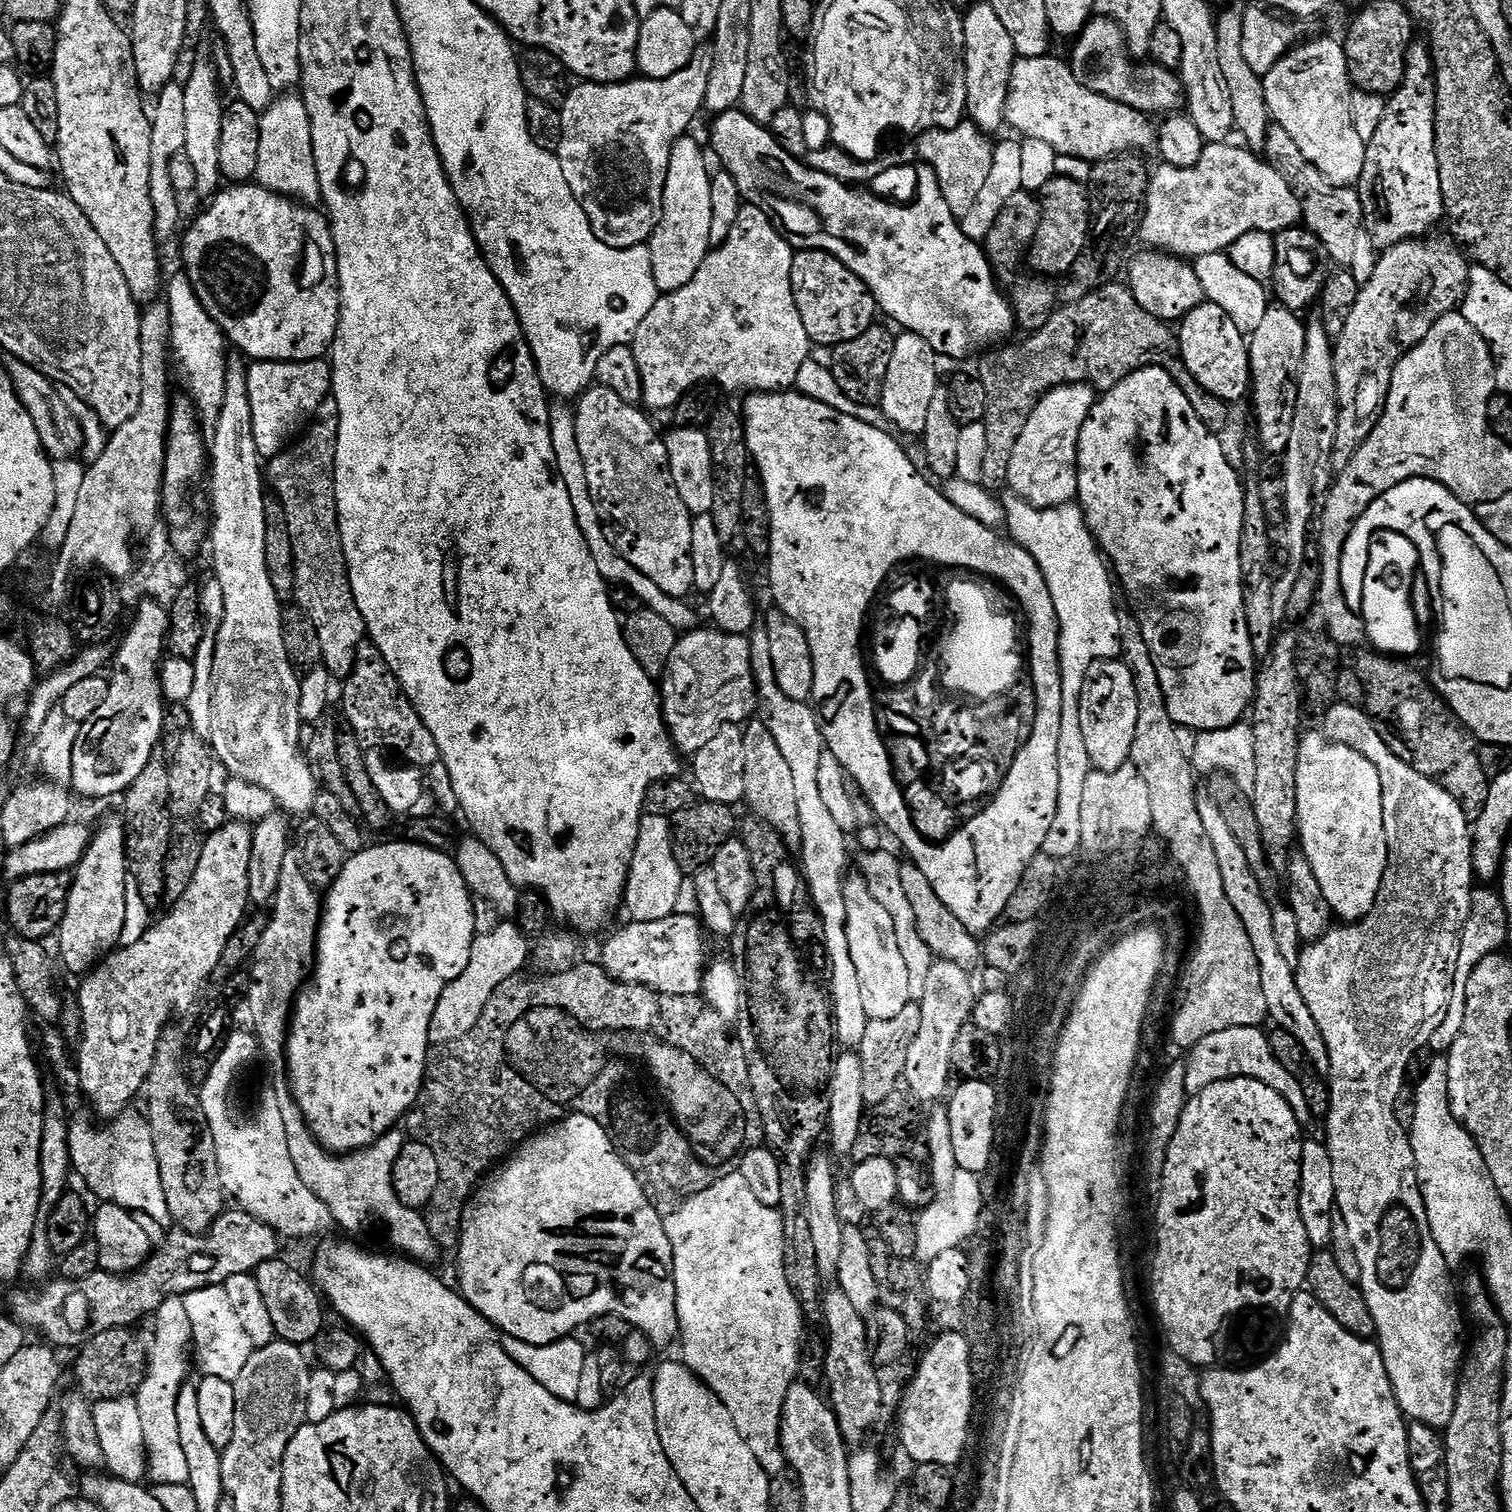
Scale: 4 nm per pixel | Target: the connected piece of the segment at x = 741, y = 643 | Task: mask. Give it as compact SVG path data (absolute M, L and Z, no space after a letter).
M697 626L677 639L667 672L660 682L660 708L664 711L664 725L672 735L677 752L688 758L702 750L702 746L706 746L706 742L710 742L710 738L714 738L724 724L743 725L757 715L759 707L748 637L726 634L715 626L707 627Z

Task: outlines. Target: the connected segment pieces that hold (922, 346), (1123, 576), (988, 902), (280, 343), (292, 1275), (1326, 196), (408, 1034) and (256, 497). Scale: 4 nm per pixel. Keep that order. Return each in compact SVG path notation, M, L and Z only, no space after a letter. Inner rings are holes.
M901 331L896 336L894 355L890 358L890 370L886 370L886 382L878 408L883 412L885 421L889 425L892 423L891 427L897 433L905 432L908 436L923 437L930 402L938 387L936 363L937 354L930 342L926 342L926 338L918 338L918 334L906 331Z
M1149 366L1130 374L1118 386L1114 386L1106 393L1103 393L1097 399L1096 404L1090 410L1086 422L1082 426L1082 434L1078 434L1078 458L1076 459L1076 477L1078 478L1078 490L1076 491L1076 500L1080 509L1084 511L1084 520L1088 523L1088 528L1092 531L1092 536L1103 555L1110 561L1111 571L1115 579L1124 587L1124 592L1128 595L1128 600L1132 603L1131 611L1134 613L1136 620L1140 623L1142 636L1146 638L1146 646L1154 658L1154 666L1158 670L1158 682L1162 682L1162 694L1166 698L1166 706L1170 710L1170 718L1181 729L1196 728L1197 733L1209 732L1210 730L1222 730L1235 724L1241 723L1245 719L1246 713L1251 709L1253 700L1256 699L1256 674L1258 671L1258 658L1254 654L1254 648L1250 642L1250 630L1246 626L1246 606L1244 605L1244 583L1242 582L1242 562L1240 561L1240 543L1242 542L1242 522L1244 521L1244 489L1245 485L1240 484L1240 476L1236 473L1234 465L1228 461L1228 456L1224 453L1224 448L1220 445L1221 437L1215 432L1211 432L1206 426L1202 426L1202 418L1194 414L1194 406L1190 406L1190 398L1182 394L1182 390L1170 378L1166 369L1159 366Z
M795 390L754 392L745 400L748 401L744 404L744 410L742 409L744 442L748 445L748 454L755 471L756 468L760 471L757 472L758 478L764 484L766 502L770 506L770 518L772 519L772 541L766 553L768 584L770 587L776 588L775 607L790 618L794 618L794 622L798 622L798 626L802 626L802 630L806 634L806 642L810 642L810 654L814 658L814 690L811 703L818 709L820 732L824 736L825 749L832 752L841 763L843 771L850 777L851 783L854 782L860 787L857 788L859 795L868 801L875 819L881 820L904 843L905 850L912 855L909 856L911 863L917 864L922 870L922 874L926 874L926 878L930 878L930 886L934 886L934 894L938 894L938 898L942 898L942 902L946 902L946 906L950 906L950 914L954 914L954 918L958 918L958 922L962 922L962 926L966 926L966 930L970 930L974 934L987 934L1001 923L1006 906L1010 902L1010 894L1014 894L1014 890L1018 890L1018 882L1028 863L1042 851L1046 842L1046 833L1050 830L1050 826L1054 822L1054 814L1058 810L1058 734L1062 722L1062 670L1060 669L1060 623L1058 614L1054 610L1054 598L1050 598L1050 586L1046 586L1046 578L1042 574L1042 570L1038 570L1038 562L1034 562L1034 558L1030 558L1030 554L1026 550L1022 550L1020 544L1005 538L999 531L982 526L982 522L970 518L970 514L962 514L962 510L958 510L958 506L954 506L954 502L950 502L941 489L939 492L935 488L937 485L923 471L920 473L916 469L915 462L908 457L907 450L895 440L897 437L891 431L884 432L883 427L875 428L862 422L859 415L839 412L814 398L803 396L801 392ZM906 558L926 558L927 563L933 566L968 564L970 571L985 572L990 579L1001 580L1006 587L1016 588L1016 596L1020 599L1020 603L1017 604L1015 612L1014 609L1008 608L1006 601L1000 600L999 586L991 584L986 577L975 576L968 570L958 570L958 578L956 578L956 570L954 570L954 580L958 580L958 586L952 588L950 570L941 570L936 575L934 618L929 620L926 625L927 631L936 636L936 648L932 648L932 656L924 656L924 672L948 672L948 664L944 664L944 660L948 660L950 652L944 652L944 644L950 644L950 640L1012 640L1014 642L1016 670L1014 670L1010 684L992 694L980 696L980 694L972 692L972 696L976 696L976 700L988 700L988 696L1000 696L1000 692L1008 692L1008 700L1015 700L1017 704L960 704L960 712L964 712L964 708L968 708L968 716L980 716L980 720L984 720L984 716L988 716L988 712L996 712L996 720L1000 720L1000 716L1004 716L1004 724L996 724L996 728L1008 728L1008 732L996 732L996 736L1008 736L1008 740L992 740L992 732L988 732L988 740L984 740L984 756L988 756L988 752L992 752L992 744L996 744L996 764L1004 764L1004 768L992 768L992 772L984 772L984 768L972 768L972 764L988 764L988 760L984 760L984 756L960 756L960 760L964 760L964 768L968 768L968 772L964 772L964 768L960 768L960 760L956 760L956 756L928 756L928 744L924 744L924 748L920 748L920 724L936 724L936 720L940 720L940 704L936 704L936 708L932 708L932 704L869 703L868 688L864 681L864 671L861 671L860 655L858 654L858 638L865 635L866 632L864 611L874 604L874 597L879 593L880 585L889 572L893 572L896 565L905 563ZM1035 684L1041 684L1036 689L1040 693L1042 722L1038 722L1038 734L1034 734L1033 740L1028 743L1028 748L1024 748L1024 753L1020 753L1020 720L1018 719L1022 712L1020 703L1031 695L1032 685ZM928 708L932 708L932 716L924 716L924 712L928 712ZM916 800L944 800L944 804L916 804ZM956 800L972 800L972 804L956 804Z
M255 182L221 187L207 204L208 209L184 236L182 272L194 286L198 302L214 318L231 347L233 344L241 348L252 362L306 362L327 357L340 321L340 283L331 220L319 207L279 196ZM235 248L249 252L260 268L244 268L242 261L232 260Z
M284 1258L262 1262L262 1266L256 1268L254 1275L262 1299L266 1301L270 1318L274 1321L277 1337L301 1346L308 1346L315 1342L326 1327L326 1321L324 1321L326 1304L317 1285L309 1277L308 1281L294 1265L287 1264Z
M1295 158L1286 167L1286 175L1300 200L1300 210L1303 223L1309 232L1320 239L1320 247L1326 253L1327 259L1336 264L1349 266L1357 249L1357 237L1364 228L1364 211L1360 201L1359 191L1351 187L1337 188L1327 182L1322 182L1317 168L1309 167L1303 159Z
M376 844L365 846L362 851L351 853L344 861L342 874L332 887L327 889L322 900L322 915L320 917L320 933L316 936L316 963L310 977L310 982L300 989L299 996L292 1009L292 1018L288 1026L288 1042L286 1045L286 1076L292 1079L290 1091L296 1099L296 1105L302 1110L308 1129L316 1136L316 1140L324 1147L324 1151L333 1154L357 1152L359 1148L368 1148L382 1134L393 1131L396 1124L407 1117L415 1106L420 1088L424 1085L424 1071L430 1045L430 1018L434 1018L434 1006L438 1006L438 998L442 998L442 990L470 962L470 950L476 941L474 926L474 899L469 892L462 874L458 870L455 859L449 853L439 852L421 844Z
M234 358L228 360L228 369L226 370L226 394L222 397L222 406L220 407L220 413L216 419L216 427L211 429L210 436L212 436L212 442L210 441L210 474L212 470L212 534L210 530L210 548L212 544L212 572L214 577L220 586L222 586L222 622L220 629L217 631L217 642L214 646L214 674L212 675L212 681L214 682L214 706L212 707L212 717L210 718L210 747L214 753L215 759L220 760L229 768L231 775L237 780L245 780L250 782L254 786L260 786L262 790L266 790L270 795L275 798L277 805L285 813L293 814L292 812L304 812L300 814L308 814L312 812L312 807L316 801L316 794L318 791L318 785L314 774L310 774L310 766L308 765L305 753L302 751L302 732L300 736L300 728L302 729L302 721L298 714L298 698L300 697L300 676L298 675L297 669L292 667L291 660L288 659L286 654L286 646L282 642L282 597L276 593L274 586L270 586L270 574L266 574L266 506L264 501L266 499L266 476L262 471L262 457L258 454L258 446L254 446L254 422L250 419L250 406L248 405L248 369L243 359L234 360Z

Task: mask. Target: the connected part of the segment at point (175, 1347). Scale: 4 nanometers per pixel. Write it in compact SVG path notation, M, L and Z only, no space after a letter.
M171 1296L162 1304L154 1314L156 1320L156 1333L150 1336L150 1353L148 1355L148 1374L142 1386L135 1394L134 1403L138 1415L142 1420L144 1446L147 1452L147 1479L153 1485L157 1484L187 1484L190 1478L190 1469L186 1462L186 1454L182 1450L182 1441L178 1435L178 1394L182 1386L189 1379L188 1364L190 1368L190 1353L193 1351L192 1331L190 1330L190 1317L186 1315L186 1306L183 1299Z

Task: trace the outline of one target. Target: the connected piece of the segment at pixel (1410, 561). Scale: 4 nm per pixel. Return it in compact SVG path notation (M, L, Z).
M1374 532L1370 544L1370 558L1366 562L1366 582L1362 586L1362 606L1359 613L1364 618L1364 634L1369 645L1376 647L1384 655L1395 656L1404 667L1414 672L1420 680L1427 685L1428 692L1432 697L1441 699L1447 705L1452 703L1448 696L1444 696L1444 688L1436 684L1436 680L1445 680L1446 670L1440 668L1438 662L1438 650L1440 648L1439 635L1420 636L1420 624L1416 621L1416 612L1412 609L1412 583L1418 580L1420 558L1414 554L1410 538L1406 538L1397 532Z

